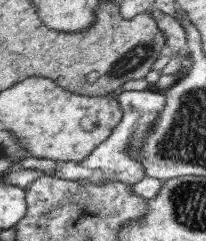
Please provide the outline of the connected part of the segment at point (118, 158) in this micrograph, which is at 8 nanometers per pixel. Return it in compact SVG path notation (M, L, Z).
M129 91L115 94L121 112L121 120L114 126L111 134L88 157L82 161L58 161L58 171L54 175L68 181L83 181L90 185L106 185L119 181L126 185L134 185L142 181L146 175L144 168L144 145L152 131L158 125L162 111L166 109L166 93L144 91Z

